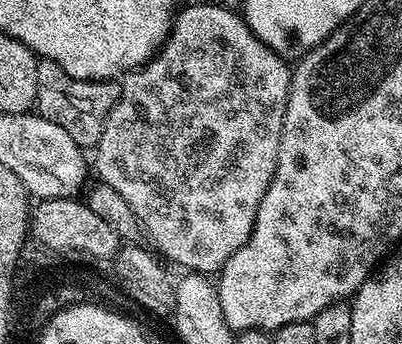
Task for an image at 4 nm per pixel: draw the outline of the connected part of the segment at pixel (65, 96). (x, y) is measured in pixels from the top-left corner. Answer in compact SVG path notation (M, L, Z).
M40 60L37 67L37 99L35 100L39 116L57 123L62 127L69 139L77 143L79 148L90 150L101 139L101 131L105 131L105 119L109 119L109 111L119 98L120 82L86 81L73 79L73 75L65 75L61 67L52 61Z

